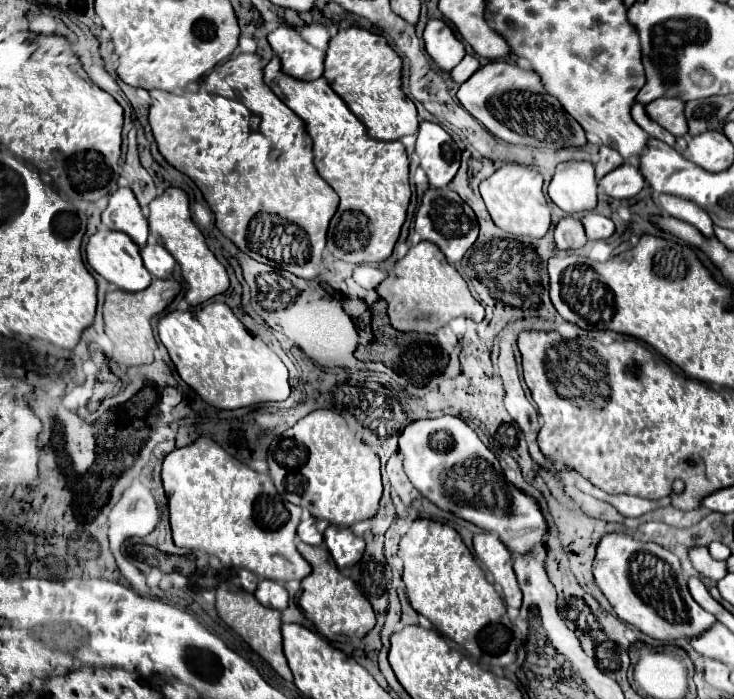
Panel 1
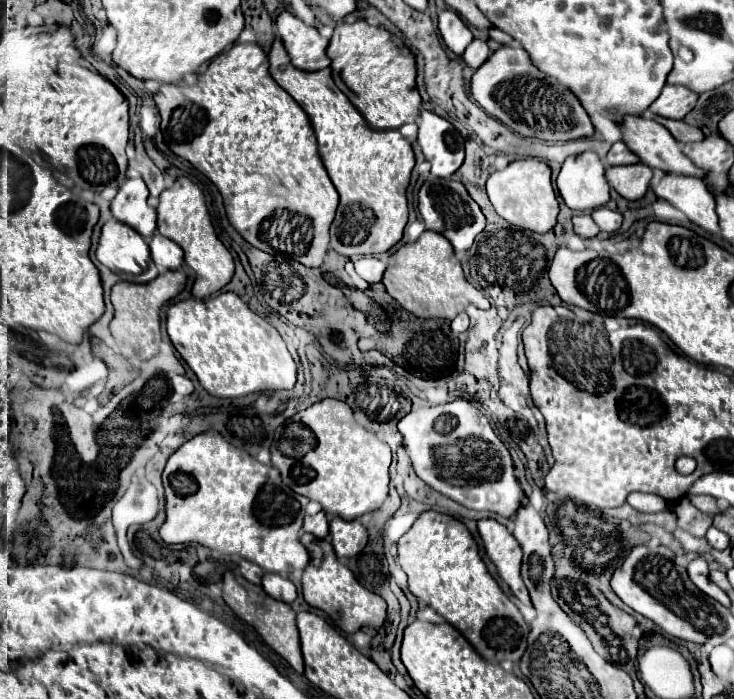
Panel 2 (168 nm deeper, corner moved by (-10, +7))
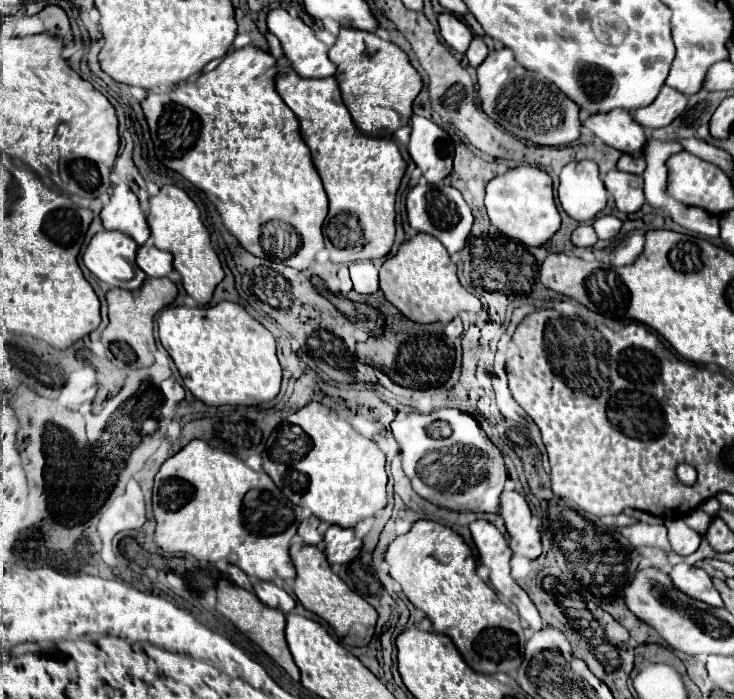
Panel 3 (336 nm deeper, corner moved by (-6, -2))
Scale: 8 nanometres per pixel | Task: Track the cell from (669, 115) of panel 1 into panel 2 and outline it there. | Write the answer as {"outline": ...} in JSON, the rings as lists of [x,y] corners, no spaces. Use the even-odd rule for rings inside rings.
{"outline":[[[665,85],[659,99],[651,103],[649,111],[653,115],[669,117],[669,119],[683,119],[697,103],[697,93],[683,85]]]}

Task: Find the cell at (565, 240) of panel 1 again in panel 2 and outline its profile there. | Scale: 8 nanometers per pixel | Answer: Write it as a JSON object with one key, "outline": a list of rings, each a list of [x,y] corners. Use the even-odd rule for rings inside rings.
{"outline":[[[579,213],[579,215],[575,215],[573,217],[573,229],[575,229],[575,233],[579,235],[579,237],[587,237],[587,239],[591,239],[591,237],[595,237],[597,233],[599,233],[599,227],[597,227],[597,223],[591,219],[591,215],[589,213]]]}

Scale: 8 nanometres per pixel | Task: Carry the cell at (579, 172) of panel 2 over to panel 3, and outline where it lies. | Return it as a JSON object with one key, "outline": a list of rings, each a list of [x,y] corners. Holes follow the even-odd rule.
{"outline":[[[581,160],[581,162],[567,164],[559,174],[559,192],[557,194],[559,194],[559,202],[561,202],[563,210],[567,212],[567,216],[571,216],[577,222],[593,220],[607,204],[605,186],[599,178],[597,164],[591,162],[591,160]]]}

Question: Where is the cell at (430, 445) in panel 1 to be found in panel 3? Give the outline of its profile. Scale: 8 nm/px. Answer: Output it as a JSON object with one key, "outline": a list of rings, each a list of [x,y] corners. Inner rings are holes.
{"outline":[[[443,408],[431,414],[409,414],[405,420],[395,422],[397,424],[391,424],[391,432],[401,448],[403,472],[407,474],[413,490],[421,498],[455,512],[493,512],[493,514],[499,512],[499,496],[507,480],[507,470],[501,452],[485,436],[485,432],[481,430],[479,422],[473,416],[461,410]]]}

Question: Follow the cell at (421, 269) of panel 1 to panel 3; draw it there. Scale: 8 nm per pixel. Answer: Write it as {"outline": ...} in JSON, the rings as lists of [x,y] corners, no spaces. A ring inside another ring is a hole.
{"outline":[[[417,234],[415,238],[401,244],[399,252],[383,262],[379,270],[379,286],[385,298],[409,320],[419,324],[451,322],[459,312],[479,312],[481,302],[469,294],[457,280],[457,268],[451,262],[447,250],[439,240],[427,234]]]}

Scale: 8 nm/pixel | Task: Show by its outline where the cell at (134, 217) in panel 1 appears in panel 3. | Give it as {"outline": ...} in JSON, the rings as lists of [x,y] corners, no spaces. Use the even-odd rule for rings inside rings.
{"outline":[[[125,182],[115,186],[111,202],[101,210],[101,220],[107,230],[119,230],[123,234],[129,234],[139,246],[143,246],[151,236],[145,212],[141,210],[137,196]]]}

